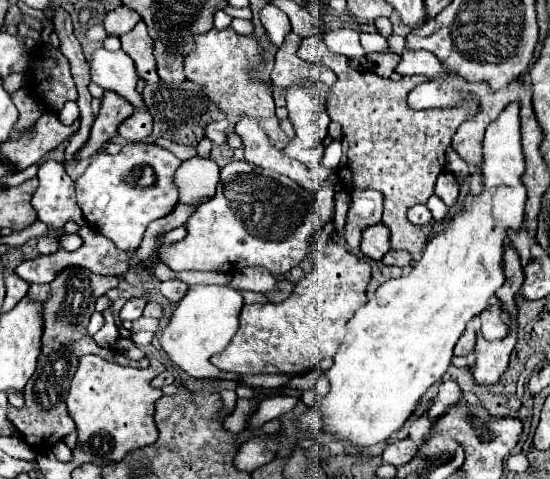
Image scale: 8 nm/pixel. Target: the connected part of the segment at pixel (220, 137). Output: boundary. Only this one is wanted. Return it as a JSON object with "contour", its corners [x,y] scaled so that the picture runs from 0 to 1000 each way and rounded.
{"contour":[[[398,251],[398,255],[384,255],[376,259],[373,284],[387,296],[387,301],[409,301],[413,292],[413,271],[416,271],[416,251]]]}

